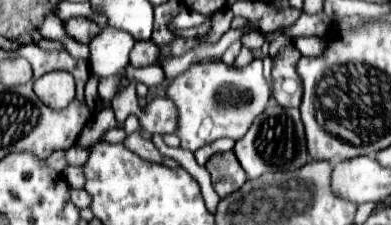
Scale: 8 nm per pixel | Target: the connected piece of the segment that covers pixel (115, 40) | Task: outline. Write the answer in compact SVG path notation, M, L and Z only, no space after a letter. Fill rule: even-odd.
M106 26L92 42L90 42L90 70L98 78L120 76L124 80L124 70L128 66L128 56L134 48L136 40L122 32L120 28Z

